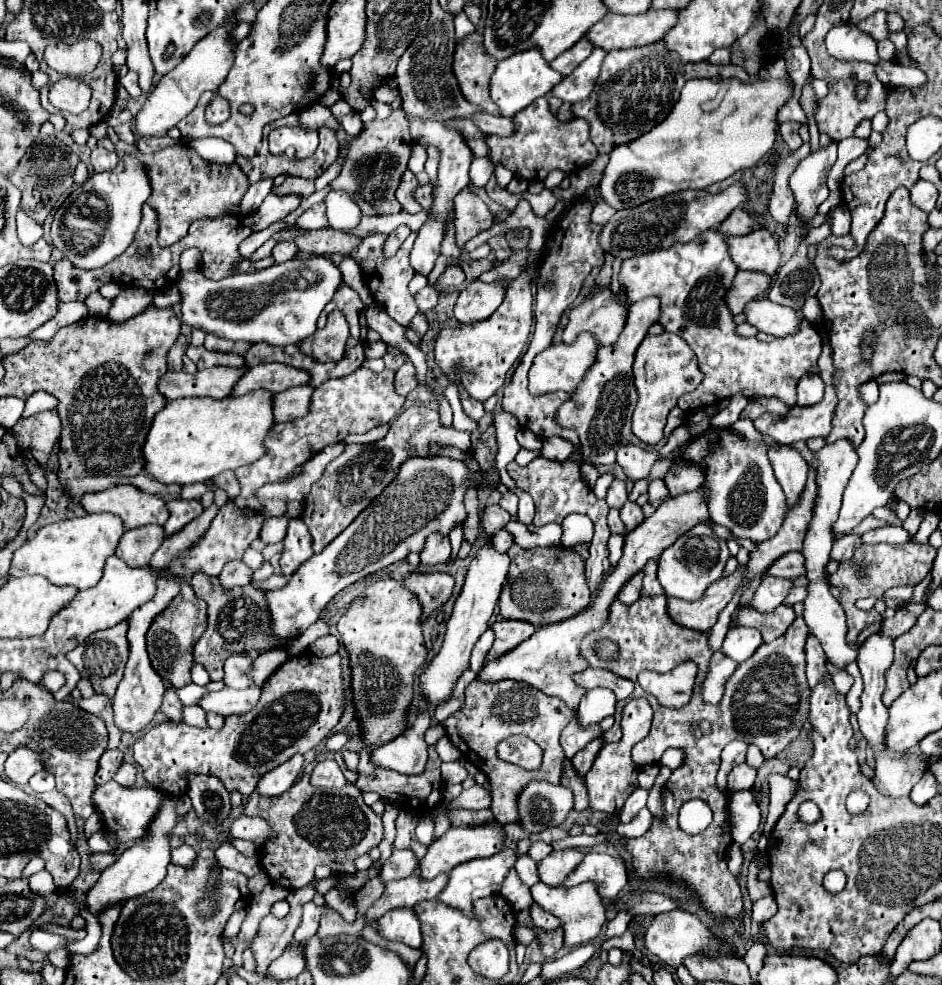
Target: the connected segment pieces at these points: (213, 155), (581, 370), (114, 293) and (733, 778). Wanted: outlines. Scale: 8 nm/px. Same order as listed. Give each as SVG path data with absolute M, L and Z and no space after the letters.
M197 138L187 144L197 150L197 154L201 154L201 158L205 158L207 162L230 165L237 157L234 146L221 138Z
M579 334L573 344L565 344L565 342L551 344L547 350L537 354L537 358L529 370L531 394L547 394L547 392L557 392L557 390L573 394L573 390L581 384L581 378L585 376L589 366L593 366L597 350L599 350L597 338L593 338L591 334Z
M107 282L107 284L101 286L99 292L101 292L107 300L115 300L115 298L121 294L121 290L123 290L121 284L117 284L117 282Z
M747 762L735 764L733 770L729 772L729 790L737 792L737 790L745 790L745 788L753 788L757 778L757 768L749 766Z

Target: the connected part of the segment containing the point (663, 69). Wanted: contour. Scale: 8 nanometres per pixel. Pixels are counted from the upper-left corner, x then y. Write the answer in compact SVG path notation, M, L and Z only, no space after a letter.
M659 40L633 50L609 52L591 96L573 104L573 116L585 118L589 122L591 142L597 146L599 154L609 154L613 146L631 142L665 120L679 100L681 88L691 78L739 78L743 82L749 82L749 74L741 66L713 66L707 60L685 64L681 62L681 58L677 58L677 54L665 50L665 42Z

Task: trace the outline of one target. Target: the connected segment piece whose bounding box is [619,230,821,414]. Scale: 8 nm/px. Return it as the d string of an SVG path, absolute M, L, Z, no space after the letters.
M705 230L705 234L699 234L693 242L687 244L677 244L671 246L669 250L651 250L649 254L637 254L629 260L623 262L621 274L619 274L619 282L625 290L625 296L629 298L629 302L637 302L645 296L659 296L661 298L661 318L659 322L663 324L665 332L673 332L679 334L681 338L687 340L687 344L693 348L697 360L699 360L699 368L705 374L703 382L691 392L685 394L679 400L679 408L683 412L693 412L701 406L711 406L711 404L719 404L725 398L731 398L735 394L743 394L747 398L757 398L757 396L765 396L765 398L777 398L787 406L795 404L795 386L801 380L801 376L809 374L811 368L817 366L819 360L819 334L815 330L815 326L807 320L803 320L801 330L791 336L791 338L777 338L771 344L759 342L757 338L743 338L735 332L735 322L733 322L733 314L729 310L729 306L725 306L725 294L729 290L729 286L733 286L733 278L737 274L737 266L733 266L733 260L729 258L729 244L727 244L727 236L721 234L719 230Z

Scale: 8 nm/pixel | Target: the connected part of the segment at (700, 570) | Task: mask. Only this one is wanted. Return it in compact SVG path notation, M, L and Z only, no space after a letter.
M697 524L689 532L681 534L677 538L677 542L671 544L669 548L665 548L663 554L659 556L657 576L659 576L659 582L665 590L665 596L687 600L687 602L703 598L705 590L715 580L719 580L723 576L723 568L725 568L727 558L729 558L729 550L727 550L725 540L715 536L709 526Z

